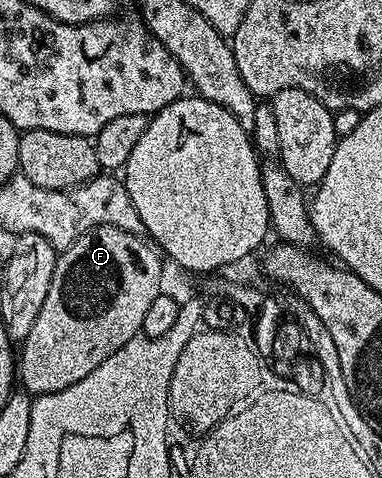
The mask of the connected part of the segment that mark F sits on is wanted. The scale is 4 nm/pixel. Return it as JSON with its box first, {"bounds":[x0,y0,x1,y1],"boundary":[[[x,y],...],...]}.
{"bounds":[18,226,164,397],"boundary":[[[114,226],[92,228],[63,249],[56,258],[46,302],[42,302],[42,310],[38,310],[34,326],[30,326],[30,334],[22,341],[24,349],[18,352],[18,380],[24,383],[25,390],[32,392],[33,397],[66,390],[66,386],[82,382],[90,370],[102,366],[114,350],[141,335],[154,298],[162,294],[160,279],[164,276],[164,268],[160,260],[161,253],[144,236],[135,236]]]}

